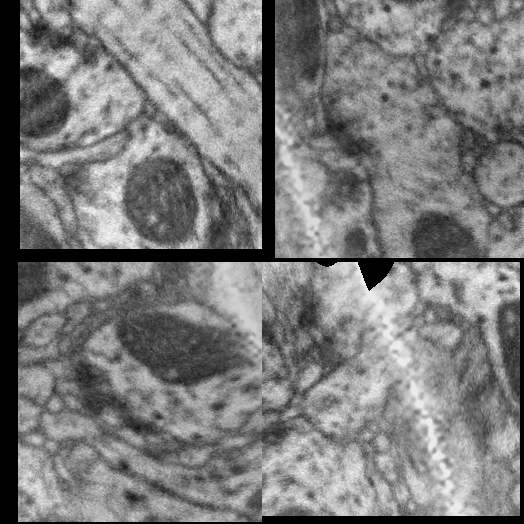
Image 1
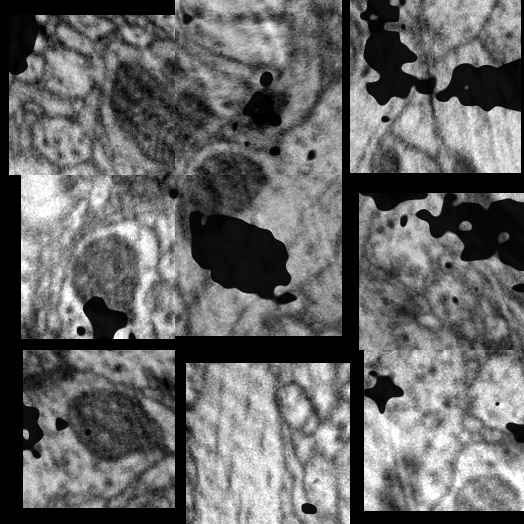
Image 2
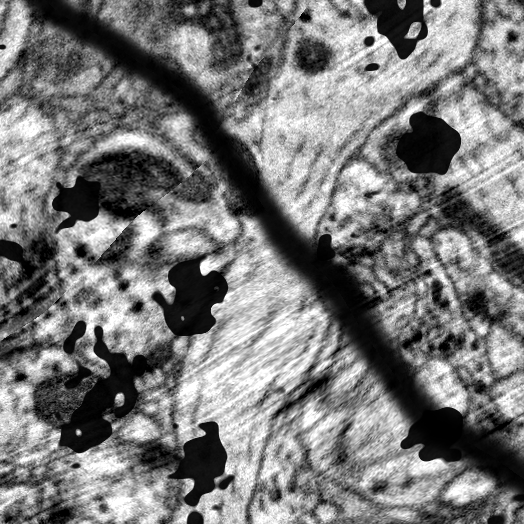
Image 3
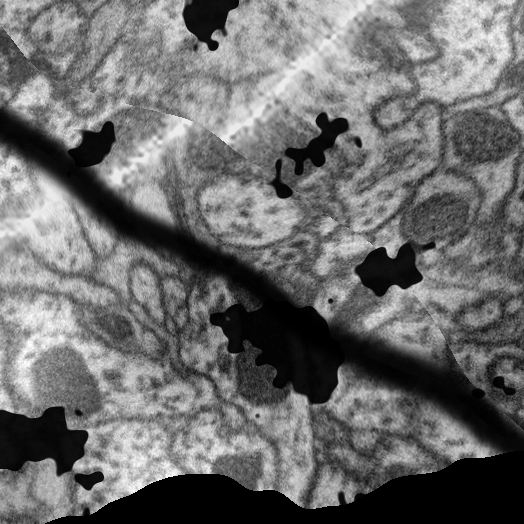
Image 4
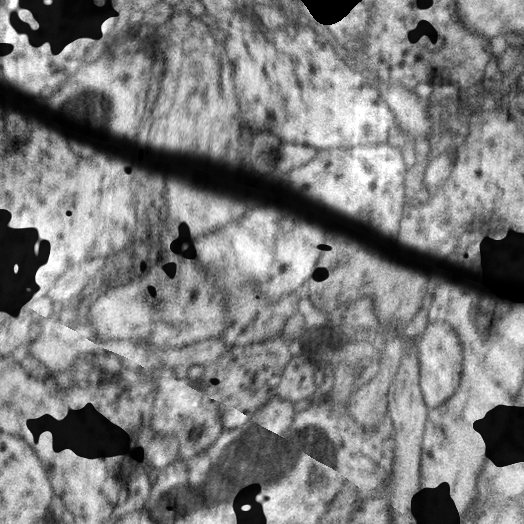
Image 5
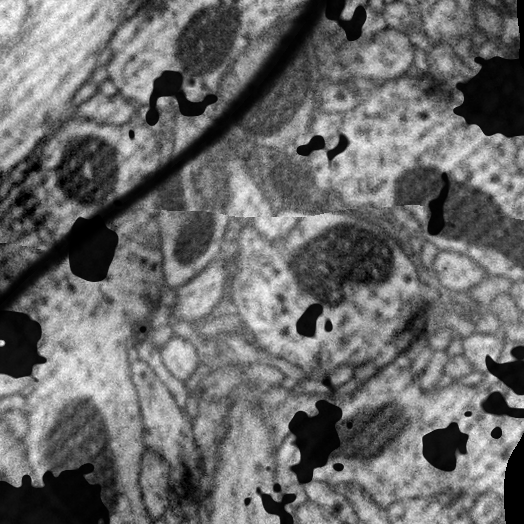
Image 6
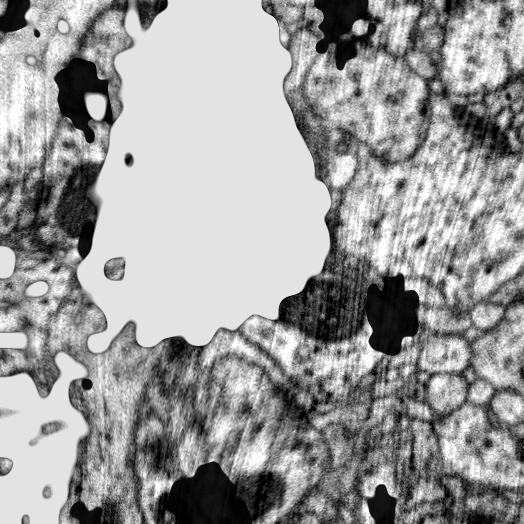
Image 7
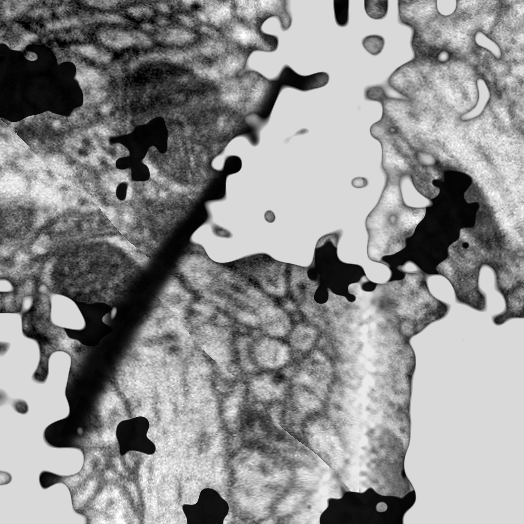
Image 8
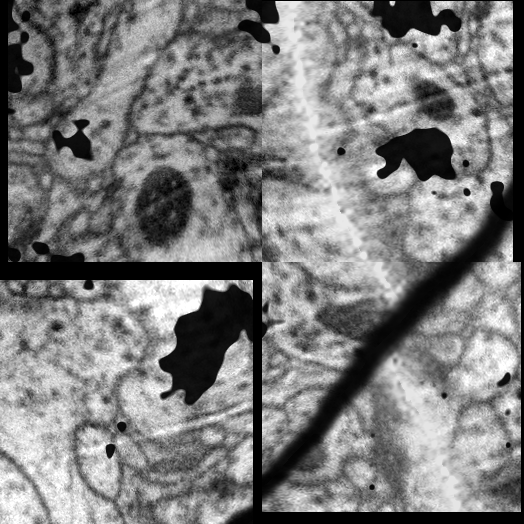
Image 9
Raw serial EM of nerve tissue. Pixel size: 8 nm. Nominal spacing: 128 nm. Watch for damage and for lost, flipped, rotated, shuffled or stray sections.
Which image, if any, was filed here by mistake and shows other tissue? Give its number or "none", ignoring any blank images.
4

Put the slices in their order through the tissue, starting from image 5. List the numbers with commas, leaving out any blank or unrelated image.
5, 9, 7, 1, 6, 8, 2, 3

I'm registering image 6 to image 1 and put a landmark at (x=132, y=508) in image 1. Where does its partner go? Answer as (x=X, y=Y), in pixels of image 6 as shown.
(x=364, y=444)

